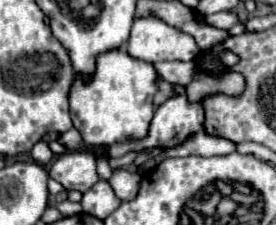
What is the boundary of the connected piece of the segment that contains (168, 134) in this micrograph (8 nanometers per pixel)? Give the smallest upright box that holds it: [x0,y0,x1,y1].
[107,85,205,157]

